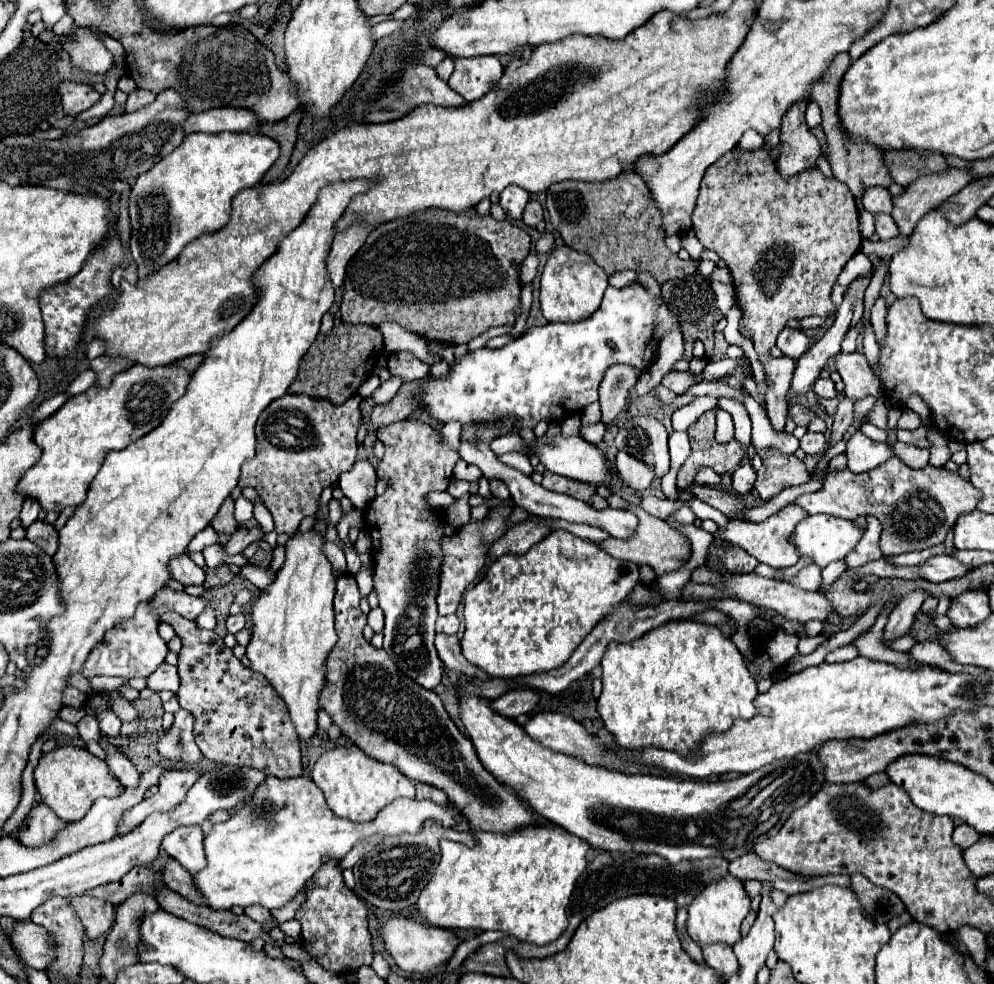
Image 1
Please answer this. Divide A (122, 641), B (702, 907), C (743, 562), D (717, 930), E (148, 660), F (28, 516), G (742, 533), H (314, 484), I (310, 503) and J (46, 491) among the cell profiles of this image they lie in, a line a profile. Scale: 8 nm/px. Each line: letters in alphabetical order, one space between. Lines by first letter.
A E
B D
C
F
G
H I
J

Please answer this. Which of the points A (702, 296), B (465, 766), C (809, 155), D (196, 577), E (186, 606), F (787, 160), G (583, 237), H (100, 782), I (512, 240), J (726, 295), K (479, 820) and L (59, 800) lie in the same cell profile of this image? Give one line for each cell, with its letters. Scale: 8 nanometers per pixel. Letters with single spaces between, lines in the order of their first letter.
A
B K
C F
D
E
G
H L
I
J

